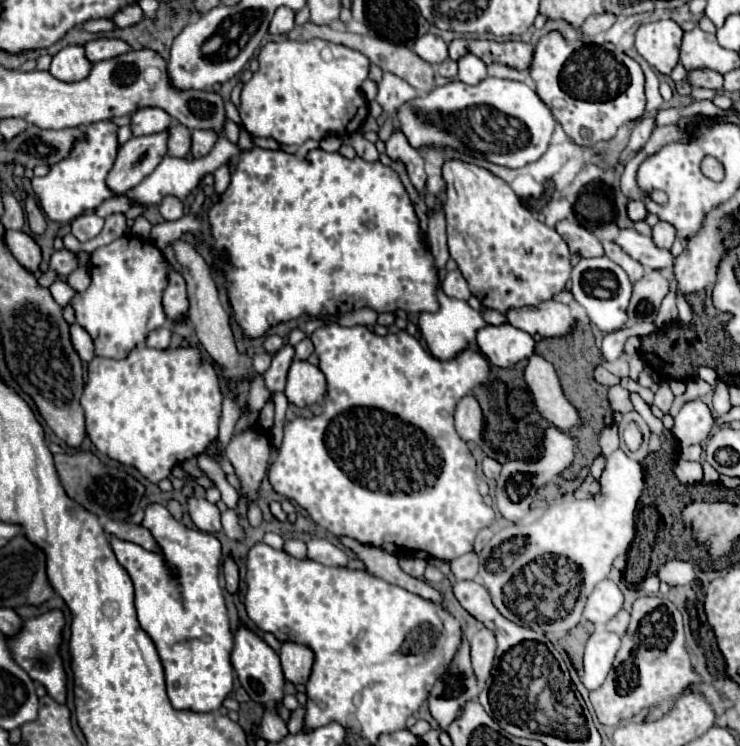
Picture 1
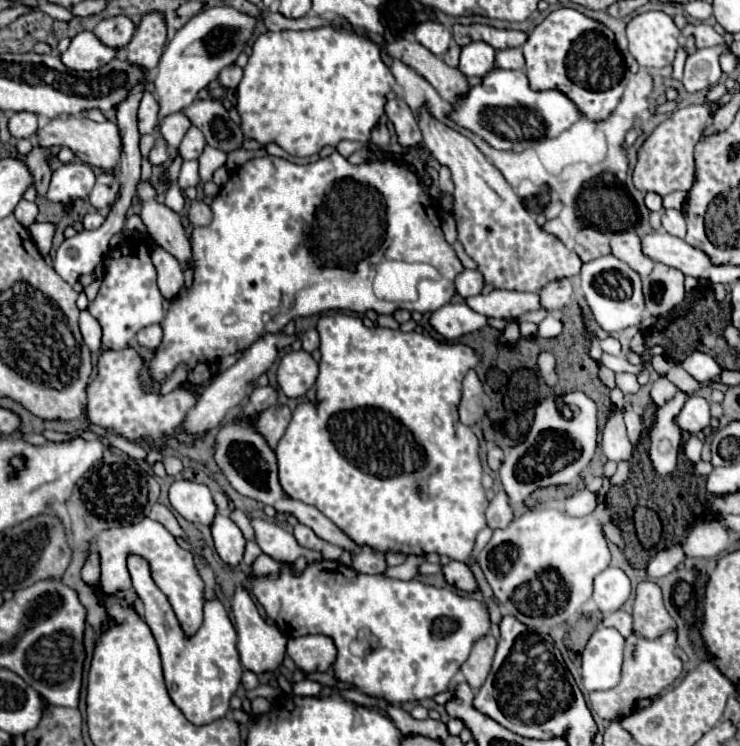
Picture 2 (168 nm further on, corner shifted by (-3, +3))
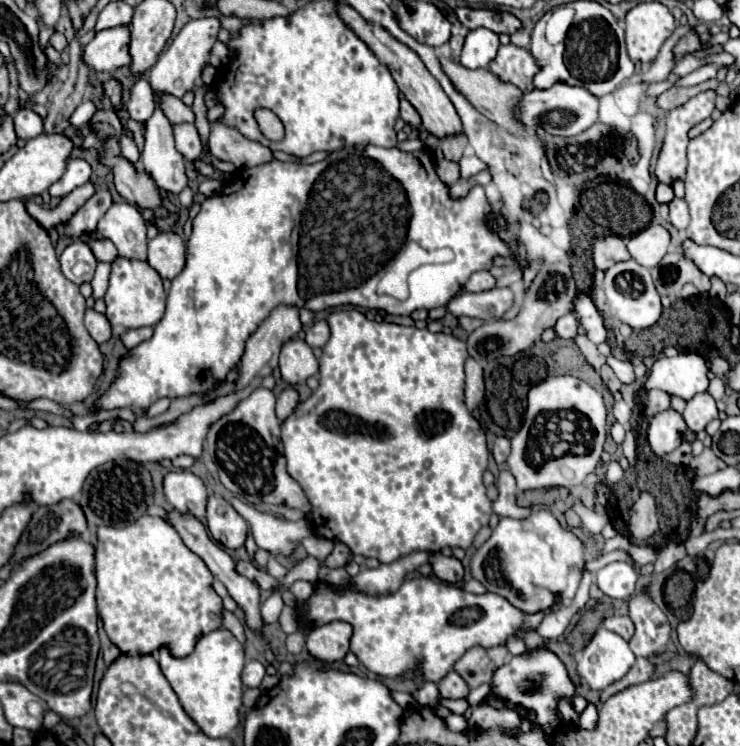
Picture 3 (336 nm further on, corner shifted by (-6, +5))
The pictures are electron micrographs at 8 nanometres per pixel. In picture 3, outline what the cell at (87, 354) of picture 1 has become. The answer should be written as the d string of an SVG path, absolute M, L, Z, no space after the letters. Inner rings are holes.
M88 309L86 317L84 317L84 325L96 343L104 343L110 339L110 323L102 313Z

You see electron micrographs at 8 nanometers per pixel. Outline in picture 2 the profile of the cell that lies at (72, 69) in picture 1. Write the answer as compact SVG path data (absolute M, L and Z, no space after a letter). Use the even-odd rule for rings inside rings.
M81 31L71 39L69 49L61 55L61 61L75 71L95 71L109 63L115 55L117 51L105 47L93 33Z

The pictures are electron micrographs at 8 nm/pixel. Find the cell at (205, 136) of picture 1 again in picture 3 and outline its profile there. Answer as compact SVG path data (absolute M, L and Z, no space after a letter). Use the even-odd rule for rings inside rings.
M194 123L174 125L174 141L176 141L176 149L184 155L184 159L194 161L202 155L200 135L198 135Z

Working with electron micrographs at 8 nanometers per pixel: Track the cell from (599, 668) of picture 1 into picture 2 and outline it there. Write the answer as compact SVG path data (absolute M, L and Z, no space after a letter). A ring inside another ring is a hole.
M599 627L591 635L581 655L581 675L587 691L605 691L619 683L625 639L617 629L607 627Z

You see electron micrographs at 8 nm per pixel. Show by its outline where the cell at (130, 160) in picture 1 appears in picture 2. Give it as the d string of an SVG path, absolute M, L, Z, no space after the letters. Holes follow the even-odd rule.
M101 173L97 177L97 183L89 195L89 201L95 209L105 209L109 207L119 193L119 179L113 173Z

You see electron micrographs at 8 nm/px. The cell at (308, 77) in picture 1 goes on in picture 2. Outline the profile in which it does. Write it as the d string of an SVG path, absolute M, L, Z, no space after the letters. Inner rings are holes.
M343 23L339 29L323 27L323 29L309 29L309 31L279 31L279 33L267 31L265 35L259 35L259 39L253 43L253 55L249 57L249 63L245 67L245 75L243 75L243 79L237 87L237 111L241 115L241 129L247 137L257 139L259 143L271 143L273 141L295 157L309 157L309 155L319 153L325 145L337 145L341 139L367 143L369 135L371 135L371 129L377 125L379 117L383 115L385 95L391 91L391 87L393 87L393 75L391 75L389 67L381 61L379 49L373 47L373 43L369 43L369 39L363 39L363 37L355 35L351 31L349 23Z

